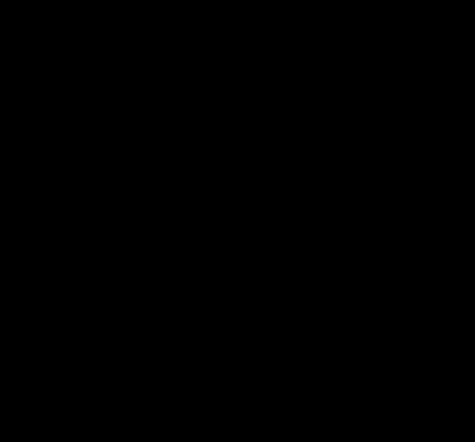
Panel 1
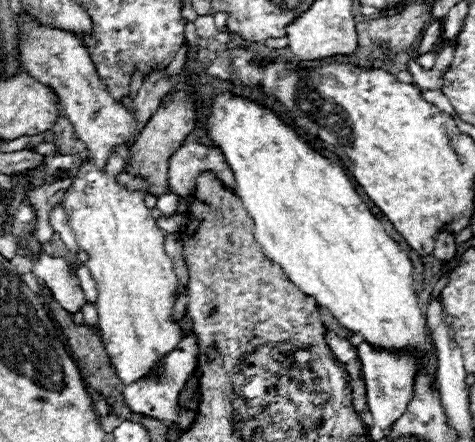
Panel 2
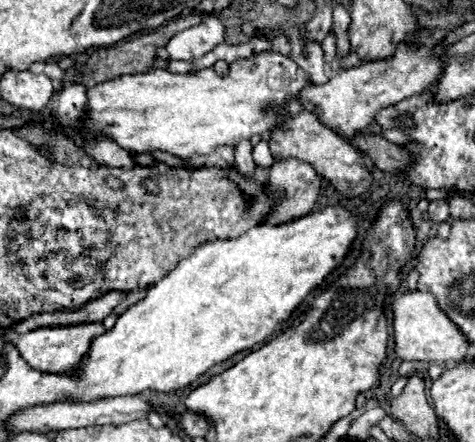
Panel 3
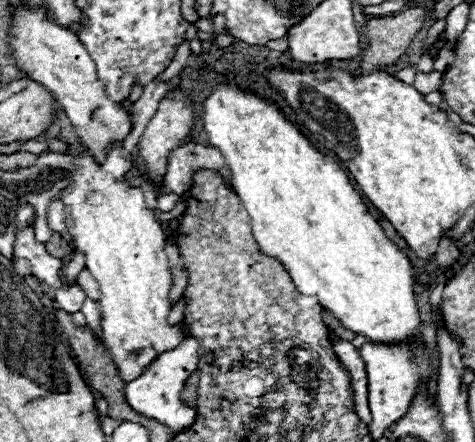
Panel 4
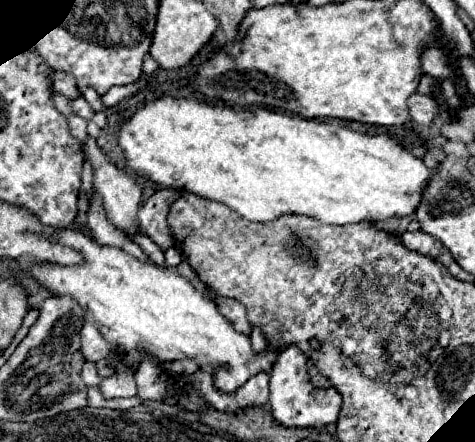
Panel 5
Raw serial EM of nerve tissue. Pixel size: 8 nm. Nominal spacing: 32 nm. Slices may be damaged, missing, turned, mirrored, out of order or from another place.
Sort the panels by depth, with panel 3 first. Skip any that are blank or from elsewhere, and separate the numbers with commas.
3, 2, 4, 5

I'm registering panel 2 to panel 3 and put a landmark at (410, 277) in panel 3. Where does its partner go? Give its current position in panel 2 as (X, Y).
(273, 43)

